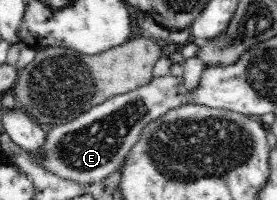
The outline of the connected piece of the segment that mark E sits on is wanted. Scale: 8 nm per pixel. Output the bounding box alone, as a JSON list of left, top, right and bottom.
[29,75,189,184]

